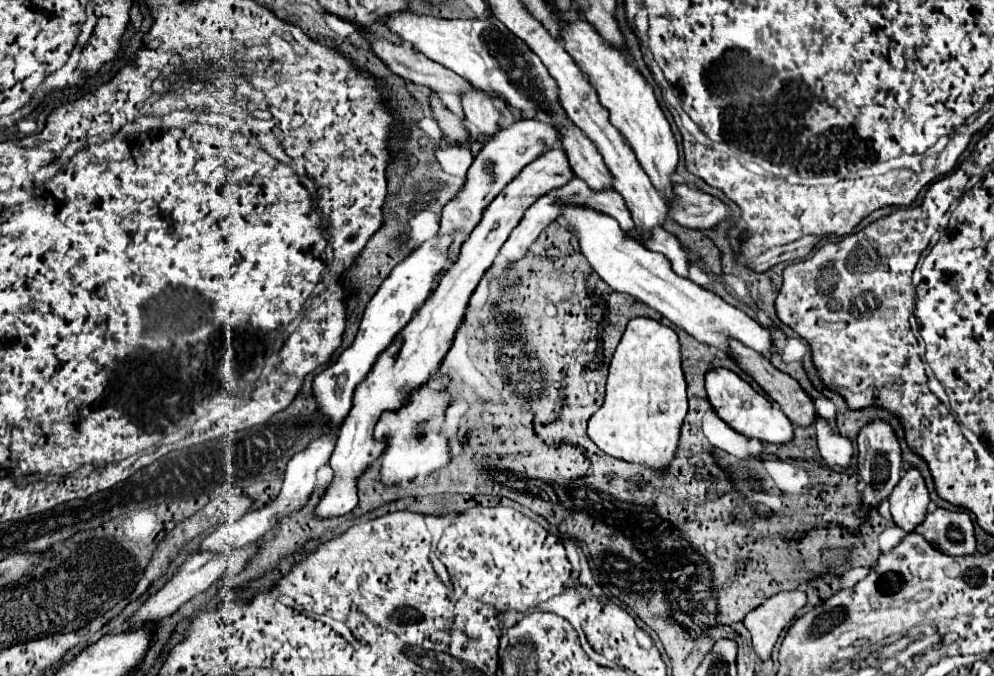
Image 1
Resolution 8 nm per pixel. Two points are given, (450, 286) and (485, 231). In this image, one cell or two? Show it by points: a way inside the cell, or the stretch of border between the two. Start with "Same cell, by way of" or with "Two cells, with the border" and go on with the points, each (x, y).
Same cell, by way of (469, 259)

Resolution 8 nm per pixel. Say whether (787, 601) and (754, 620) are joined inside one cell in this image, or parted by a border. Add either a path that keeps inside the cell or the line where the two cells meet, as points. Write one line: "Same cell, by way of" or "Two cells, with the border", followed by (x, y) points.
Same cell, by way of (771, 613)

